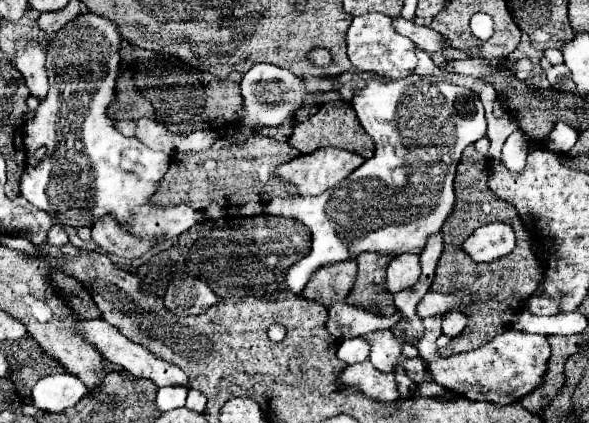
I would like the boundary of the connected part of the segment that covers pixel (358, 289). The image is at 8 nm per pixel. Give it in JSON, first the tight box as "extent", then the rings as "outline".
{"extent":[345,252,397,316],"outline":[[[371,252],[359,254],[357,280],[345,302],[361,310],[371,308],[371,304],[375,302],[381,304],[379,316],[393,316],[397,312],[393,300],[389,300],[389,296],[381,296],[381,292],[385,292],[385,268],[389,262],[391,256],[381,256]]]}

